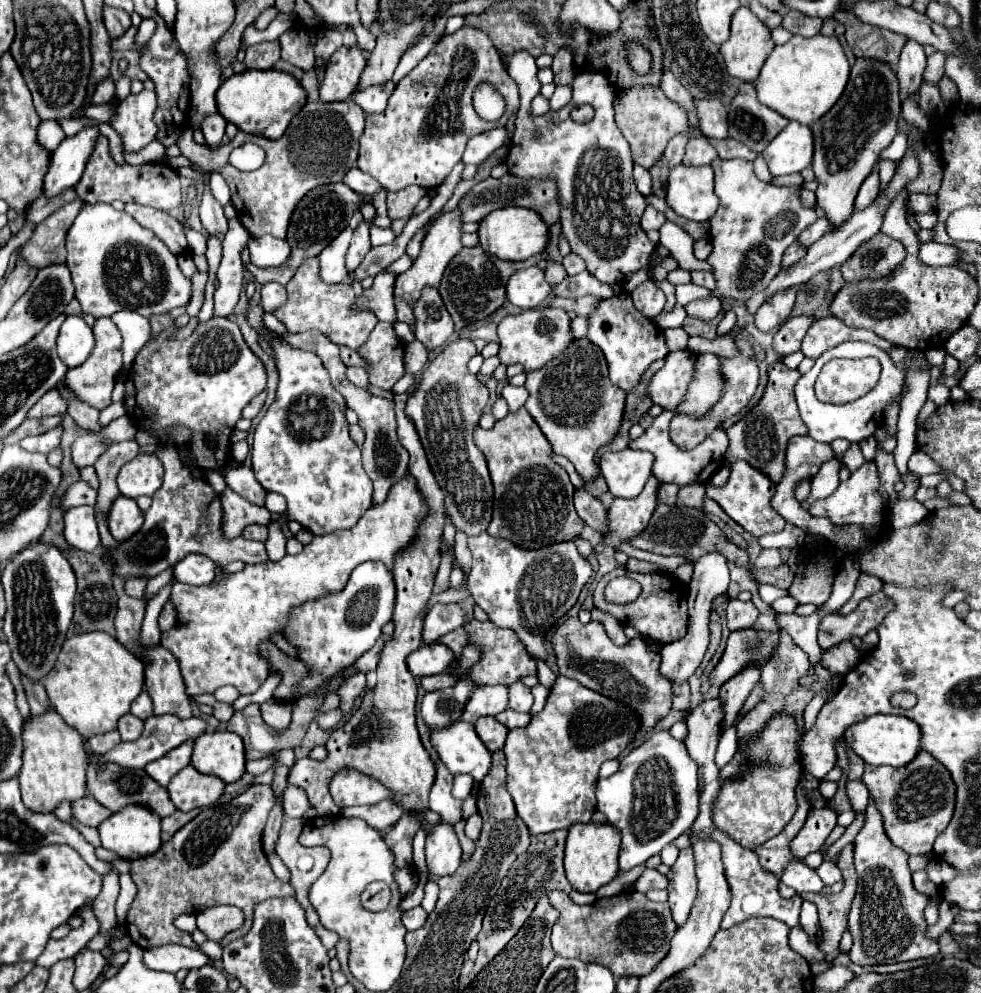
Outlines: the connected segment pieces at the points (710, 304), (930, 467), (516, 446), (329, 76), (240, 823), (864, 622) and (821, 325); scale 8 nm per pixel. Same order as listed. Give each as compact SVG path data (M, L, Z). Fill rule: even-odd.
M707 296L707 298L699 298L699 300L693 300L685 306L687 314L691 316L713 316L721 310L721 300L717 300L715 296Z
M915 450L913 454L911 454L911 458L909 458L909 470L913 472L913 474L917 474L917 476L923 476L923 474L933 474L933 472L945 472L945 474L949 474L947 470L941 470L935 462L933 462L933 458L929 458L925 452L921 452L921 450Z
M525 408L509 412L503 420L497 420L491 430L477 426L473 438L487 458L495 486L497 502L493 506L493 520L487 528L491 536L511 540L523 550L539 550L551 544L571 542L581 534L585 522L573 508L575 486L567 472L555 464L549 440Z
M341 46L327 64L327 72L321 82L321 100L341 102L351 98L351 94L359 86L359 78L365 64L367 62L359 46Z
M253 784L227 804L203 808L195 820L185 824L185 828L181 828L181 832L153 856L131 860L131 878L137 886L137 896L127 914L127 932L137 946L183 944L195 948L191 936L173 924L175 918L181 914L199 914L217 904L229 904L245 912L245 924L219 940L221 946L227 946L249 932L253 910L259 902L295 896L291 884L277 880L271 872L261 846L261 834L273 804L275 796L271 786Z
M879 592L863 600L859 608L847 616L839 612L825 616L819 626L819 646L829 650L843 640L851 640L853 636L863 638L867 632L875 630L883 622L883 618L893 610L893 604L895 602L885 596L885 592Z
M827 316L827 318L817 318L813 322L813 326L809 328L805 340L803 340L803 346L801 346L801 352L807 356L807 358L819 358L825 350L829 348L835 348L837 344L841 342L869 342L869 344L875 344L883 350L889 350L893 348L893 344L889 344L887 340L879 338L875 332L871 330L859 330L859 328L849 328L847 324L843 324L841 320L837 320L835 316Z

